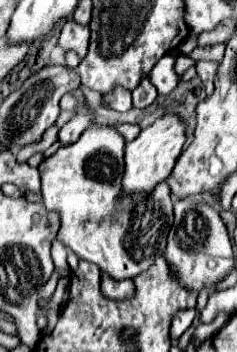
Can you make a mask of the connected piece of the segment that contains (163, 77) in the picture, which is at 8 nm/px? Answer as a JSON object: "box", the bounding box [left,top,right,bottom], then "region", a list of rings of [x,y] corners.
{"box":[150,49,180,95],"region":[[[178,49],[172,51],[172,53],[166,53],[166,55],[152,67],[150,79],[152,79],[152,83],[156,85],[156,89],[158,89],[160,95],[170,95],[170,93],[176,89],[178,81],[180,81],[180,77],[178,77],[176,71],[174,71],[174,63],[176,63],[178,53],[180,53]]]}

